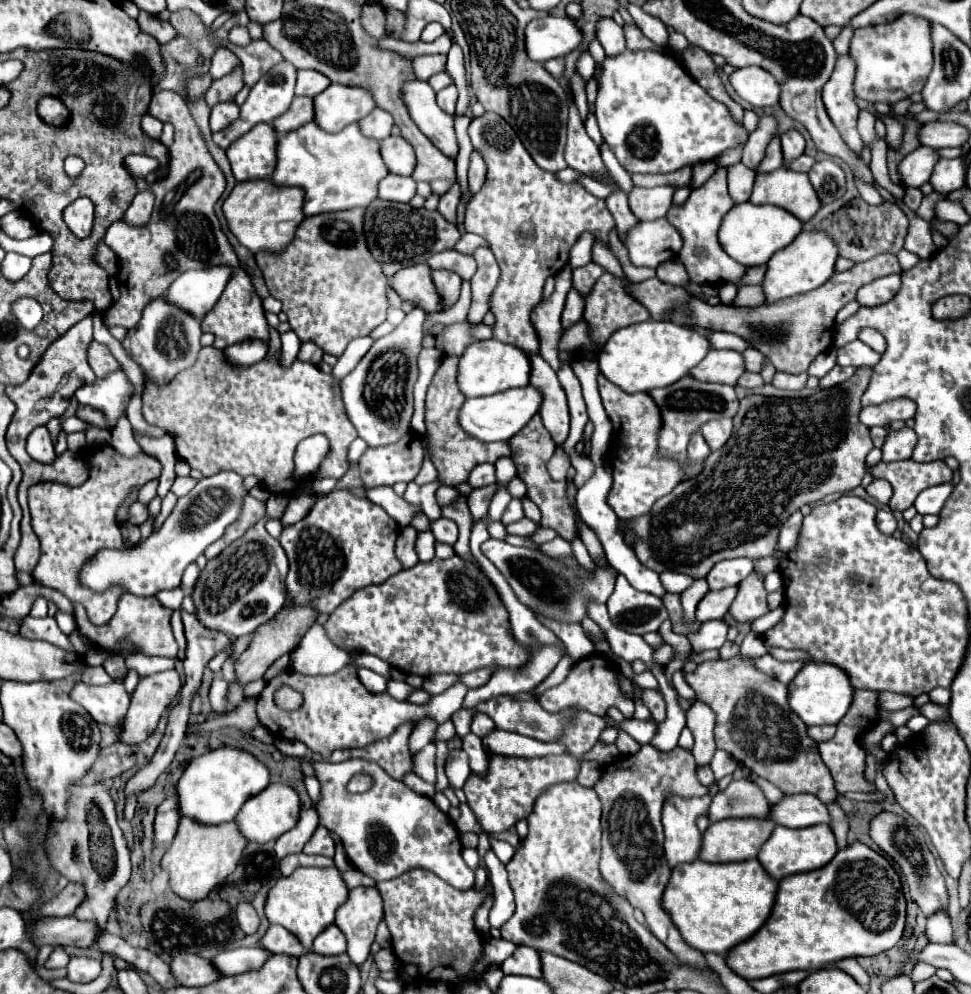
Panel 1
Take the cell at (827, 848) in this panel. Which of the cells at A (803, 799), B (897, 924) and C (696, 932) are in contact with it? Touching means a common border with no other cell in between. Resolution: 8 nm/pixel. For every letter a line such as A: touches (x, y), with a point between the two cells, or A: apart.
A: touches (802, 827)
B: touches (811, 870)
C: touches (766, 870)

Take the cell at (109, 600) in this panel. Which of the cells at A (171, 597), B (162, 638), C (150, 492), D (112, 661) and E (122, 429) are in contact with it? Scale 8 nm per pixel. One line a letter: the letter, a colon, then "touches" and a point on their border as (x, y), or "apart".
A: apart
B: touches (88, 617)
C: touches (148, 482)
D: apart
E: touches (122, 453)

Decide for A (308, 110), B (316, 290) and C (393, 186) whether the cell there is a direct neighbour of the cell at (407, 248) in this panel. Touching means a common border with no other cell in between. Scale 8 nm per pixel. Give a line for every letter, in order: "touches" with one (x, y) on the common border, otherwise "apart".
A: apart
B: touches (369, 250)
C: touches (393, 201)

